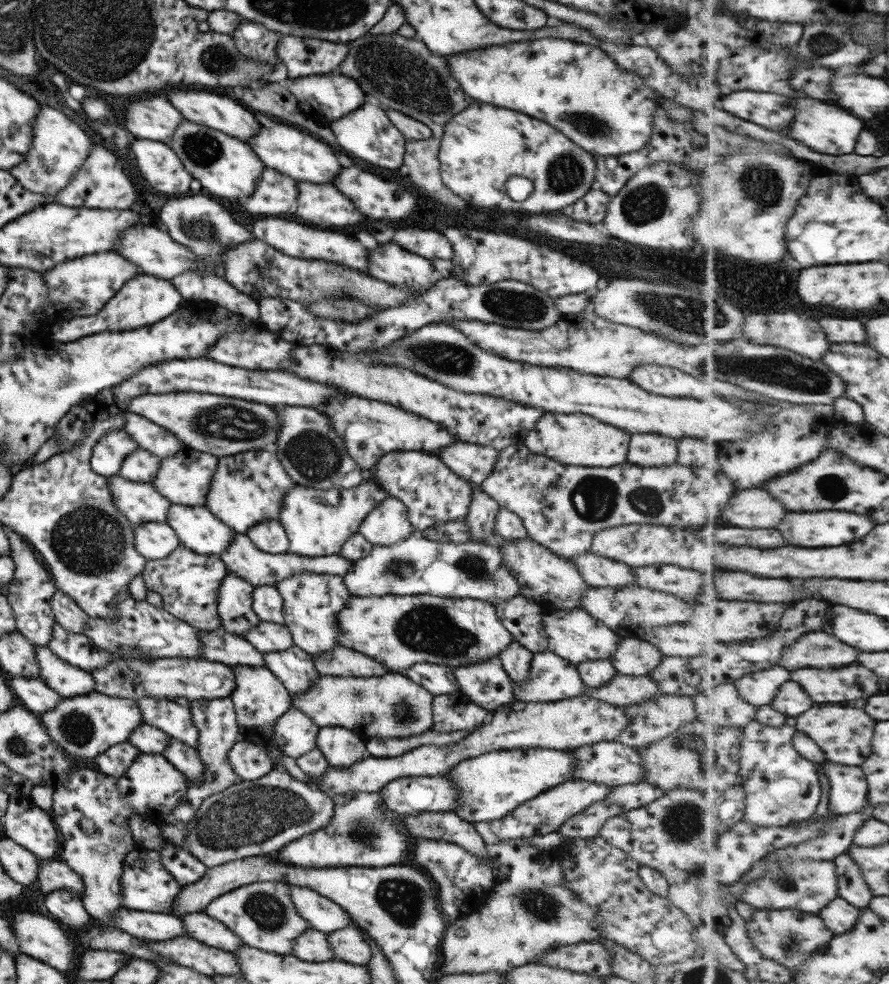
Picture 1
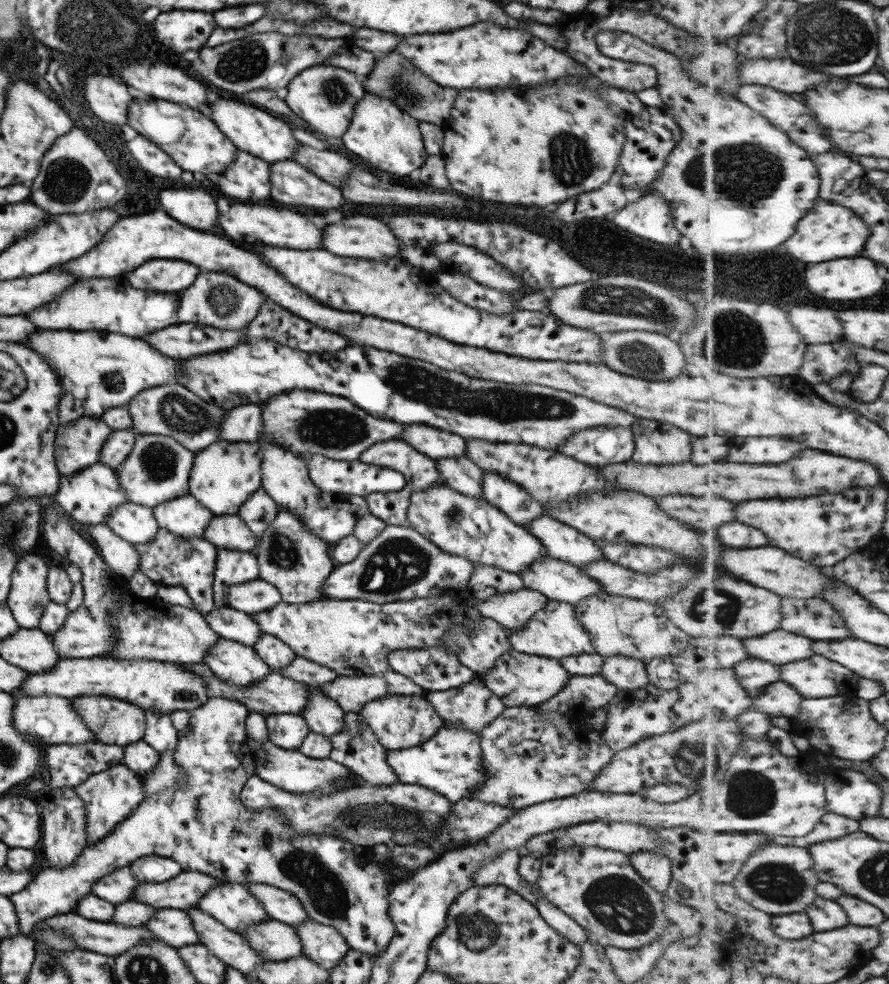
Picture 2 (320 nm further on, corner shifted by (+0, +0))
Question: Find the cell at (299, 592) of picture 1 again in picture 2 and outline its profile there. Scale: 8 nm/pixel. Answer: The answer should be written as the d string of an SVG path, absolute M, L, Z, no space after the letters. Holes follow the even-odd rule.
M278 508L275 518L257 538L255 559L258 578L272 584L280 594L280 599L287 604L301 604L321 599L320 586L325 577L335 568L329 560L327 544L305 528L305 523L293 513Z

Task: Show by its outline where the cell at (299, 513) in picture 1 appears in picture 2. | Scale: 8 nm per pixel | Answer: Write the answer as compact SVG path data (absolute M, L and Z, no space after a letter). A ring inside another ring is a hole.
M265 443L260 445L260 461L262 489L279 508L297 515L309 532L327 544L335 544L338 540L351 535L357 519L368 512L364 497L336 496L319 490L309 478L305 461L289 450Z

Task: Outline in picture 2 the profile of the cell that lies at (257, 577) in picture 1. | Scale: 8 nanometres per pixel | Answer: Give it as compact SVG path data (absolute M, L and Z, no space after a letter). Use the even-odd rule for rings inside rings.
M237 514L213 515L204 528L202 538L213 543L217 549L223 547L253 554L257 544L257 539Z

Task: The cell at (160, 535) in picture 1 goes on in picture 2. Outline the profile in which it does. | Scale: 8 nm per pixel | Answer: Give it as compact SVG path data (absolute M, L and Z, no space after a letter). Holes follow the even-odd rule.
M127 501L106 516L106 525L132 545L149 542L158 529L152 509Z

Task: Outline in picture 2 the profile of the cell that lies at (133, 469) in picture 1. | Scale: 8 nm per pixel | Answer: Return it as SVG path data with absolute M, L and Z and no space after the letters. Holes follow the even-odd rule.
M131 429L111 430L101 445L98 462L116 469L132 451L134 437Z

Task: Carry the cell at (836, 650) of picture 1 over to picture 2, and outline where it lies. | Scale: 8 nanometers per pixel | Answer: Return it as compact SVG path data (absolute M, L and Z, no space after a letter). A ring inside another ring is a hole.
M777 630L757 638L746 638L743 641L751 657L769 660L773 664L789 664L813 656L813 640L805 636L795 636L785 630Z

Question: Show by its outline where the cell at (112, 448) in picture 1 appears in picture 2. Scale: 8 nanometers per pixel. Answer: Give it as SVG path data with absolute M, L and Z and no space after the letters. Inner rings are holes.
M87 416L59 425L52 444L58 473L70 475L97 463L101 445L110 432L100 419Z

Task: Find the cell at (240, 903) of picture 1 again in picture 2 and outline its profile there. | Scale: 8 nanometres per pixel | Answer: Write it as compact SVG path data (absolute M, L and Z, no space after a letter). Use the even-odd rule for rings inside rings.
M217 883L212 887L198 901L197 908L220 922L227 930L238 934L249 925L271 919L244 885Z

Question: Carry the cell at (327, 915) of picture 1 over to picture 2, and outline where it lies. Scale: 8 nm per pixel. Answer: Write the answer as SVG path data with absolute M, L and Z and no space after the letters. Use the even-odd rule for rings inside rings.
M244 883L243 885L249 894L255 897L257 903L263 906L268 918L291 926L307 919L305 911L301 909L301 904L293 894L268 884Z

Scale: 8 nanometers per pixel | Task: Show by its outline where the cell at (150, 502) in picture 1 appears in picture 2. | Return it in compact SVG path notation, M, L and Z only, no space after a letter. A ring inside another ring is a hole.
M99 462L70 475L59 475L57 490L48 497L51 502L61 507L72 522L90 525L106 524L106 516L118 507L118 504L126 501L122 488L117 484L114 469Z

